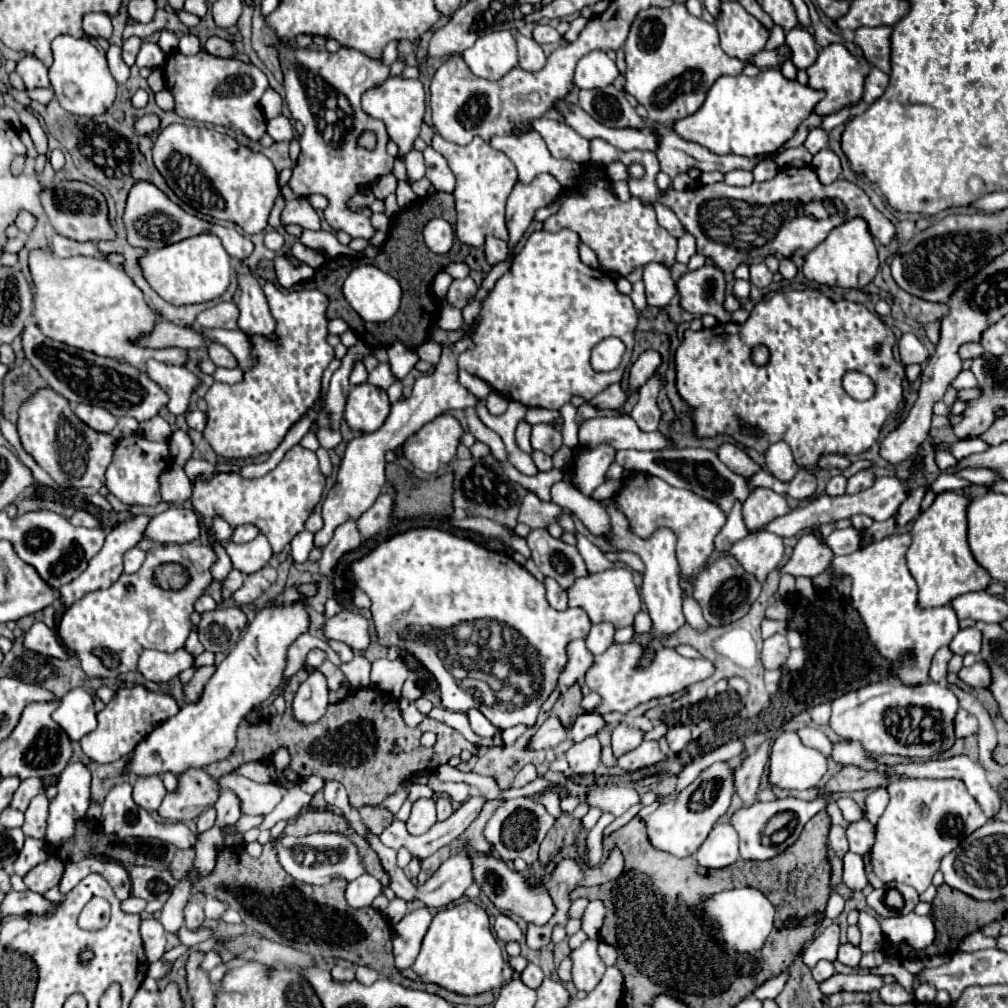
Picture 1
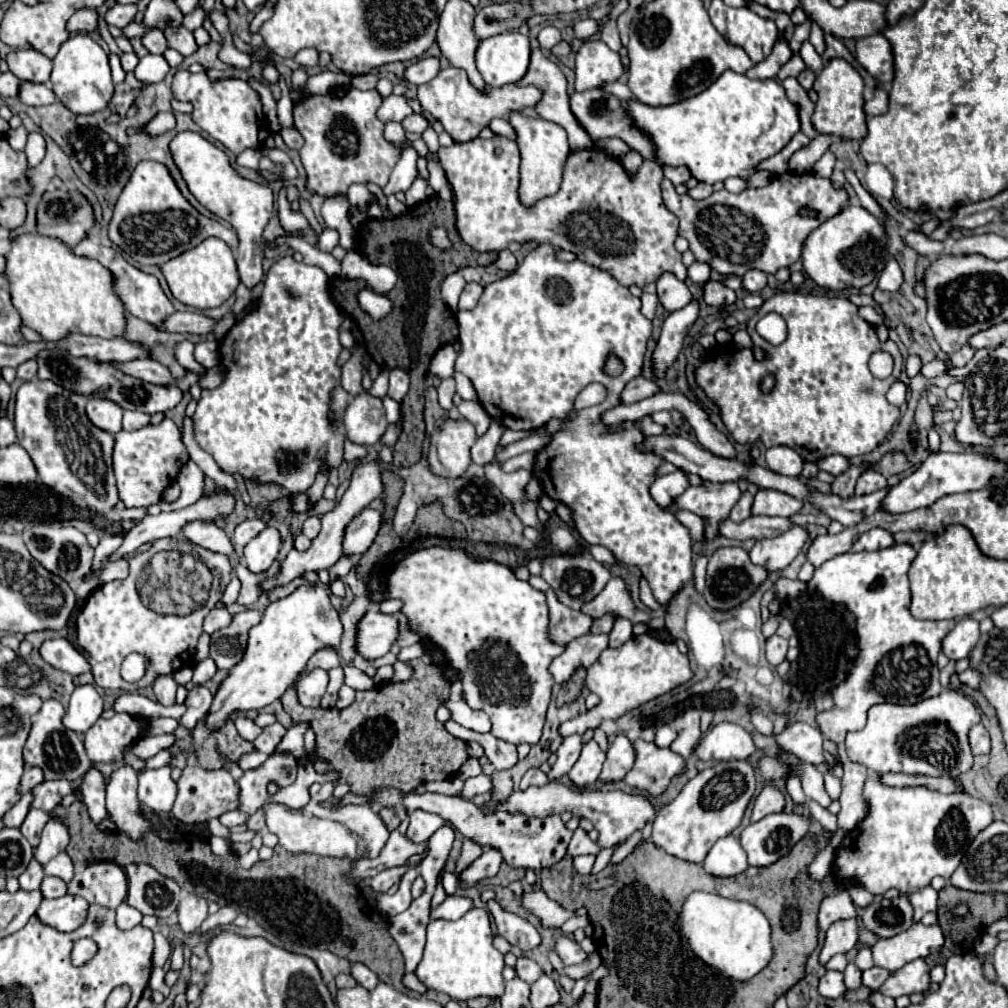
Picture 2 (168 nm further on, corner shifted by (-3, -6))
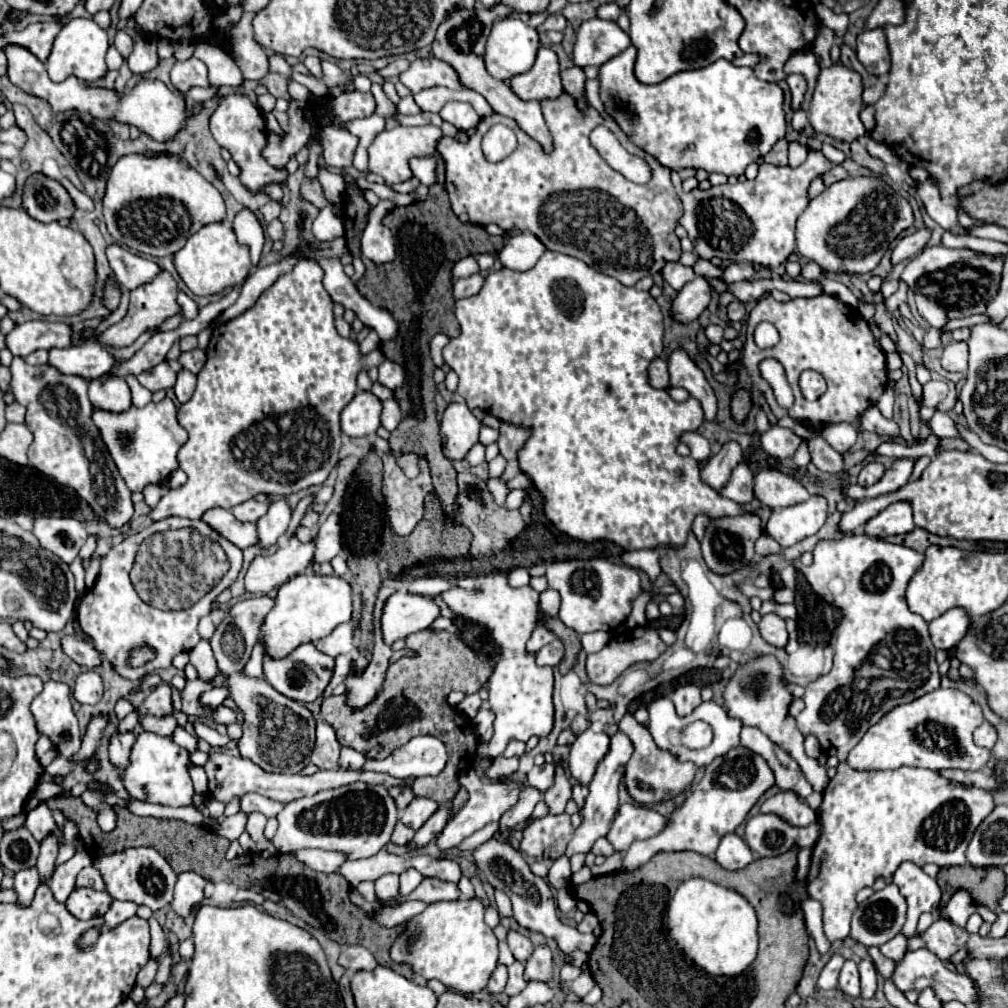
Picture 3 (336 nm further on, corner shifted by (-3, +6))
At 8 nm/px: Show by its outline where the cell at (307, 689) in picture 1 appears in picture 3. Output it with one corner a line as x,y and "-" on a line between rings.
304,643
304,645
296,647
292,653
288,653
284,659
272,659
270,655
264,655
262,667
264,667
266,681
278,693
282,693
284,697
294,699
294,701
310,703
310,701
316,701
318,697
322,697
326,685
330,683
330,677
334,671
334,657
318,651
314,643

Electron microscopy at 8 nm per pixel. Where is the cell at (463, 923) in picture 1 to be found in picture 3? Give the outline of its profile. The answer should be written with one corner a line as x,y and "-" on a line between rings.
480,899
436,901
406,923
390,947
390,957
398,965
408,965
414,975
438,979
458,993
478,993
496,969
498,939
484,923

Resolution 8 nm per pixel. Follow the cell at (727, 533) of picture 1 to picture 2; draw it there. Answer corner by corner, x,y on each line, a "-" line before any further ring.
742,493
740,501
734,505
734,509
732,509
732,513
730,513
730,519
732,519
734,523
740,523
740,521
744,521
744,519
750,517
752,499
754,499
754,497
752,497
750,493

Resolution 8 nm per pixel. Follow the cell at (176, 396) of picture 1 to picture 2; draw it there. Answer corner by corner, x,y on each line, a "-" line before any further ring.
146,357
146,359
128,361
128,363
116,363
116,365
120,365
120,369
124,369
124,373
134,375
146,383
154,383
154,385
162,385
162,387
174,385
174,377
172,377
170,369
156,359

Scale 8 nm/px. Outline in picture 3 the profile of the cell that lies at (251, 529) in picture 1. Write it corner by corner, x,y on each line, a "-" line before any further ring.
254,499
244,501
244,503
240,503
240,505
236,505
236,507
232,509
232,513
234,513
234,517
236,517
238,521
250,521
250,523
256,523
266,511
268,511
268,505
258,503
258,501
254,501

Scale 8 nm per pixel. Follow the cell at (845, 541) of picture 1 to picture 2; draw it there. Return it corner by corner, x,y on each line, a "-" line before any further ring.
870,529
866,533
862,533
856,543
852,545
852,553
858,553
858,551
878,551
878,549
884,549
884,547
890,547
894,543
892,539
892,533
884,531
884,529

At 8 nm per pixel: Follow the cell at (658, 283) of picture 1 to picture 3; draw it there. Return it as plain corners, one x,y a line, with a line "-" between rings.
668,263
664,269
662,269
662,277
676,289
680,291
688,281
692,281
696,275
692,271
692,267
686,267
682,263

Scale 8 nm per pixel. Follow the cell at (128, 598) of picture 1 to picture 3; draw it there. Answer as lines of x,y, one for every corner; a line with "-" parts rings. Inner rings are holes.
168,517
168,519
162,519
162,521
154,521
150,523
148,527
144,527
142,531
138,531
136,535
130,535
126,537
120,545
114,545
102,559
102,567
100,567
100,575
94,583
94,587
82,597
80,605
78,605
78,621
80,621
80,627
82,631
92,639
94,647
102,653
102,659
108,659
114,669
126,677
126,679
142,679
158,669
166,669
172,665
172,659
174,655
182,653
182,651
190,651
198,641
200,641
200,635
198,635
198,621
202,617
206,617
212,609
212,603
214,599
230,587
230,583
236,579
238,571
242,569
242,549
238,549
234,543
230,543
228,539
224,539
218,531
214,531
208,523
204,523
202,519
200,521
190,521
190,519
182,519
182,517
-
182,527
194,527
198,529
202,535
208,535
212,537
214,541
218,541
226,555
228,555
228,561
230,561
230,569
228,573
224,575
224,579
210,591
206,593
196,605
192,605
190,609
182,609
182,611
160,611
148,603
144,603
138,593
134,591
132,583
130,583
130,567
134,563
134,557
136,557
136,551
138,551
138,545
148,537
148,535
154,535
158,531
168,531
168,529
182,529
-
136,647
150,647
154,649
154,657
144,663
142,667
132,667
130,665
130,651
136,649

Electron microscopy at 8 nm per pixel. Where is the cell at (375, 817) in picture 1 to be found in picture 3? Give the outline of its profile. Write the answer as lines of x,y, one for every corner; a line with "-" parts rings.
390,787
390,793
392,793
398,809
404,809
414,799
412,787

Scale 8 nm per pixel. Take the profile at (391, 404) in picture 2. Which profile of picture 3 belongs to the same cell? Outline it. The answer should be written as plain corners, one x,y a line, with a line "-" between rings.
388,399
384,401
384,409
382,409
382,417
380,417
380,423
384,429
388,431
394,431
400,423
400,407
396,403
396,399

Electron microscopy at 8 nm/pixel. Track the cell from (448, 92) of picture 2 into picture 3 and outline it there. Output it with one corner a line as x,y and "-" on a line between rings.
436,57
412,61
410,67
400,73
400,81
410,89
410,93
418,93
436,85
462,89
460,81
456,81
456,71
450,65
444,65
444,61
438,61

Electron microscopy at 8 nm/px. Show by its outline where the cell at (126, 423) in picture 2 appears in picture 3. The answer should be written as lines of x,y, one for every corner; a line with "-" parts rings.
128,375
126,377
126,383
130,385
130,391
132,391
132,405
136,407
144,407
146,403
150,403
152,399
152,393
140,385
140,381
136,379
136,375

